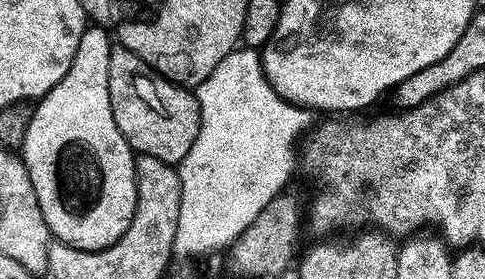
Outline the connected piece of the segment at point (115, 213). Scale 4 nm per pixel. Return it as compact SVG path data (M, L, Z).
M99 25L88 26L81 37L81 49L69 73L34 108L32 123L21 148L21 158L33 181L45 225L58 242L75 247L78 251L103 251L117 245L133 225L137 213L138 177L135 175L137 153L125 141L113 117L109 93L109 61L113 39Z

